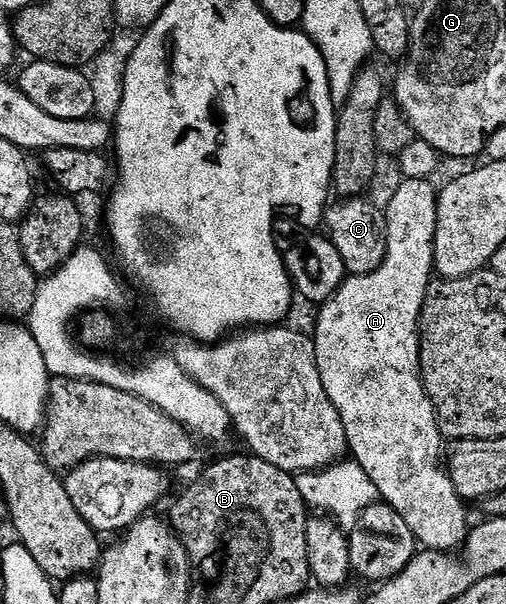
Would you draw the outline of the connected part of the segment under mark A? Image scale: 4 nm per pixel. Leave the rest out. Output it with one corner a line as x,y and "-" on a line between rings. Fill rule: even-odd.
403,180
400,185
400,188
392,194
391,201
385,204
387,217
385,258
373,274
348,275
342,286
331,295
331,299
326,300
318,309
319,317
315,320
315,332
313,331
315,357
317,358
317,370
321,374
321,382
325,386
325,394
329,394
333,406
337,406
337,414
341,414
341,422
345,426
345,438
350,455
355,463
361,466
361,470
365,470
365,474
369,474
373,486
377,486
382,503
393,506
393,510
397,510
397,514
401,514
401,518
405,518
409,530
413,530
416,541
424,549
432,552
450,553
452,550
462,549
463,541
467,539
469,523
467,524
467,512
463,509
466,508
465,501
457,494
457,490
447,474
444,461
441,459
445,441
439,432
439,419
435,416
435,407
423,385
423,373
419,371
419,315
427,297
427,287
433,282
433,273
435,272
435,230
437,228
439,197
436,185
431,180

